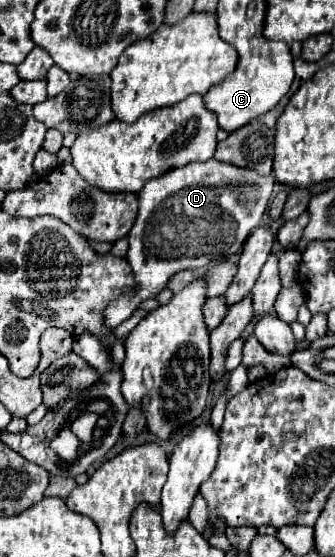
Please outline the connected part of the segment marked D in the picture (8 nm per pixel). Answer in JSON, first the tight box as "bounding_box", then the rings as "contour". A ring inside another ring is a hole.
{"bounding_box":[102,159,274,331],"contour":[[[216,159],[190,163],[150,179],[138,193],[140,209],[128,233],[130,249],[126,261],[132,267],[136,291],[122,293],[110,301],[102,321],[106,331],[114,331],[122,321],[130,319],[140,303],[154,299],[178,271],[200,269],[210,257],[240,253],[248,235],[264,217],[274,183],[272,173],[260,175],[254,169],[242,169]]]}

